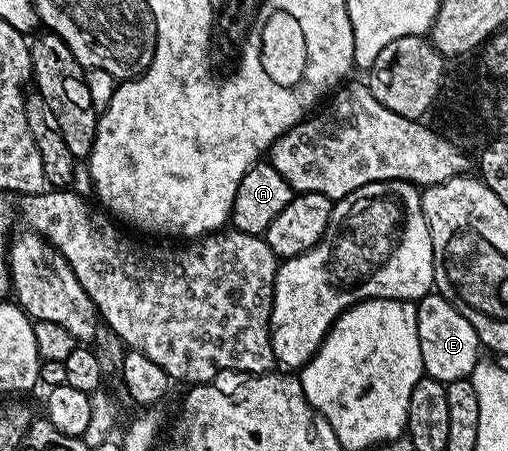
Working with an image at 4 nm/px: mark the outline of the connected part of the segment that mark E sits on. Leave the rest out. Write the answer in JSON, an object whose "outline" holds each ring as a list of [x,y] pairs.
{"outline":[[[437,292],[419,299],[416,308],[423,373],[443,383],[469,378],[482,352],[481,338],[472,324],[457,312],[448,299]]]}

